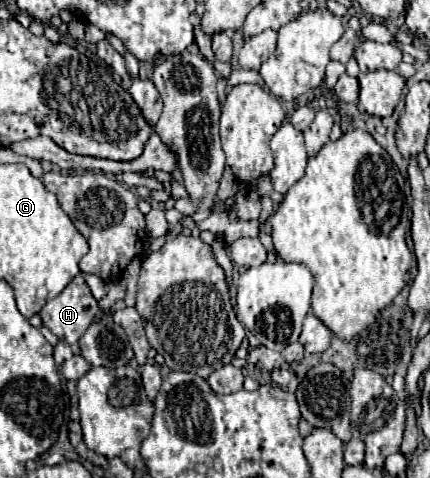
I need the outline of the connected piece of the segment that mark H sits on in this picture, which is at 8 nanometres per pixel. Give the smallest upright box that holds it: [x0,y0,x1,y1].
[40,276,98,344]

